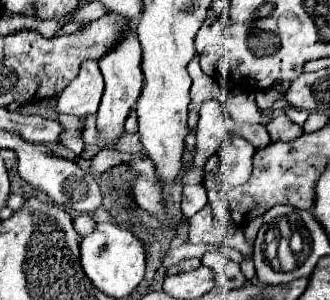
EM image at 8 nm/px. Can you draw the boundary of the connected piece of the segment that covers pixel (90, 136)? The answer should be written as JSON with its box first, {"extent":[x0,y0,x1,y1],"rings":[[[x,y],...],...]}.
{"extent":[84,115,96,145],"rings":[[[94,115],[86,117],[86,129],[84,129],[84,143],[86,143],[86,145],[96,145],[96,117],[94,117]]]}

